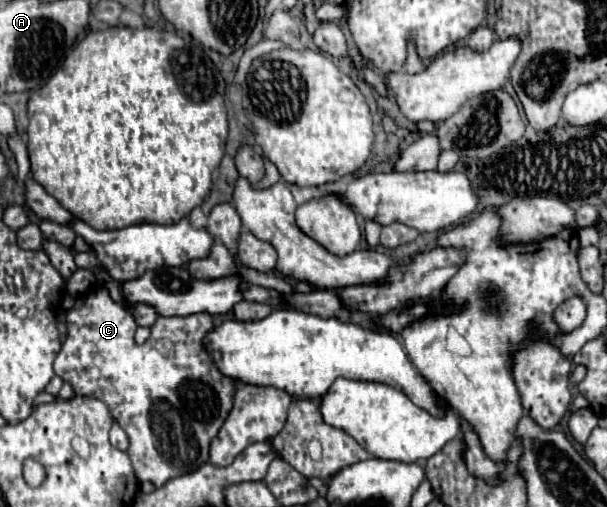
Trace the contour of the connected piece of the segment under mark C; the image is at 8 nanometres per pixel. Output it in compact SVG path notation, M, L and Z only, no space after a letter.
M94 286L82 294L66 314L68 338L54 360L54 372L64 382L70 382L80 396L94 396L108 404L110 414L118 420L120 428L130 438L130 460L140 482L152 482L156 488L164 486L170 478L198 470L208 462L212 438L226 422L236 392L236 380L224 376L214 364L204 338L214 330L210 314L158 318L152 326L152 336L142 346L134 344L136 322L130 310L116 304L104 286Z

